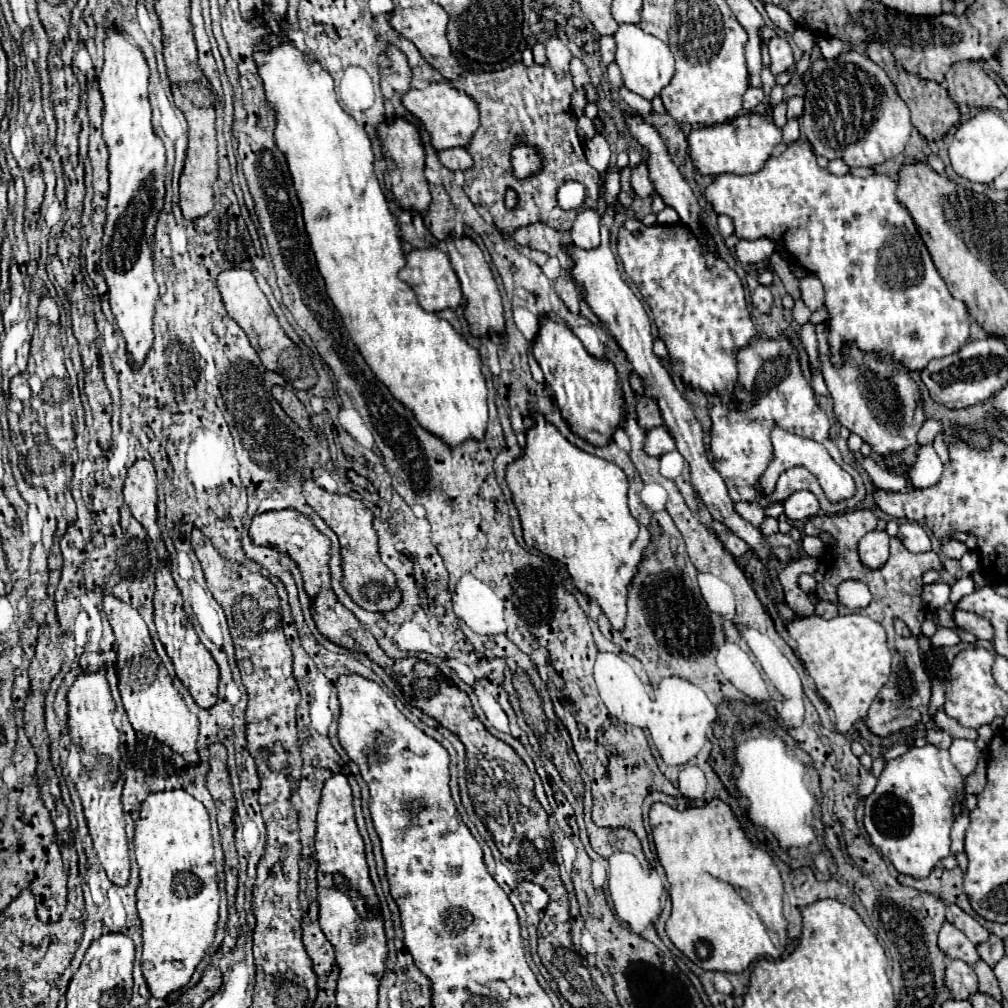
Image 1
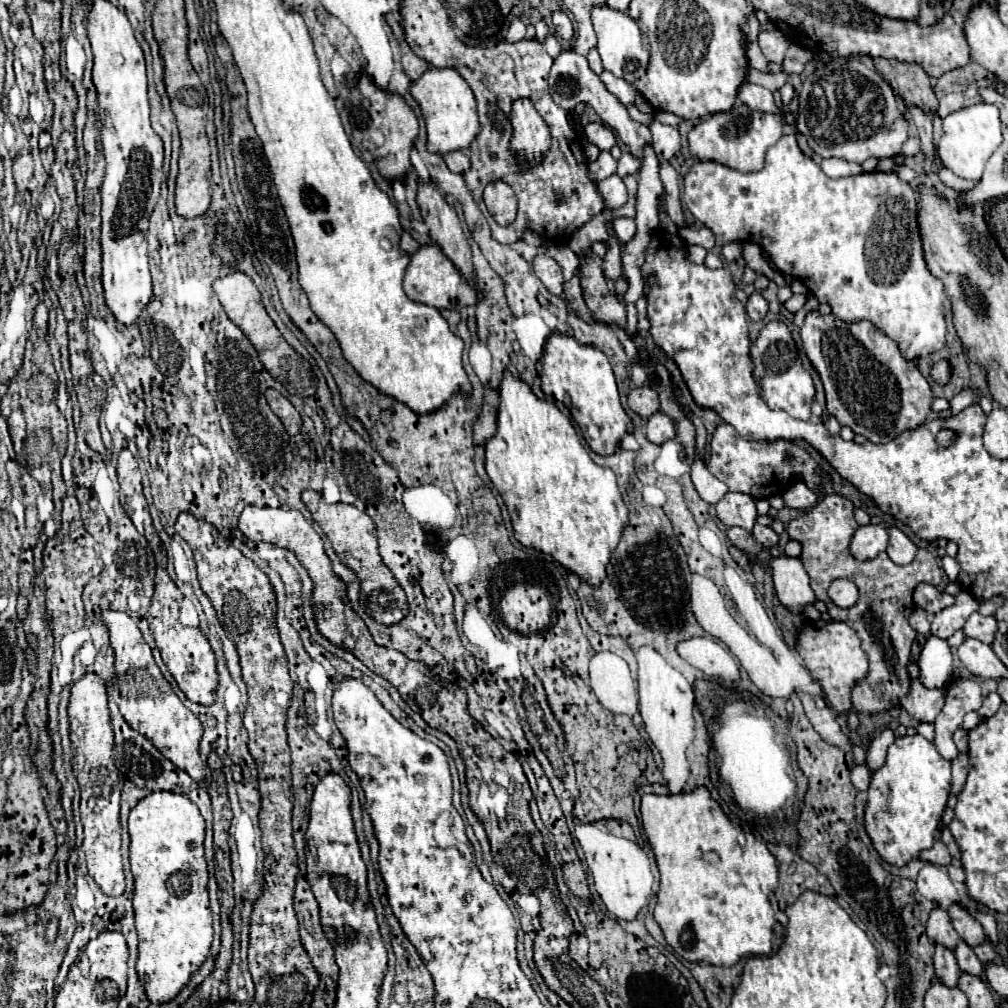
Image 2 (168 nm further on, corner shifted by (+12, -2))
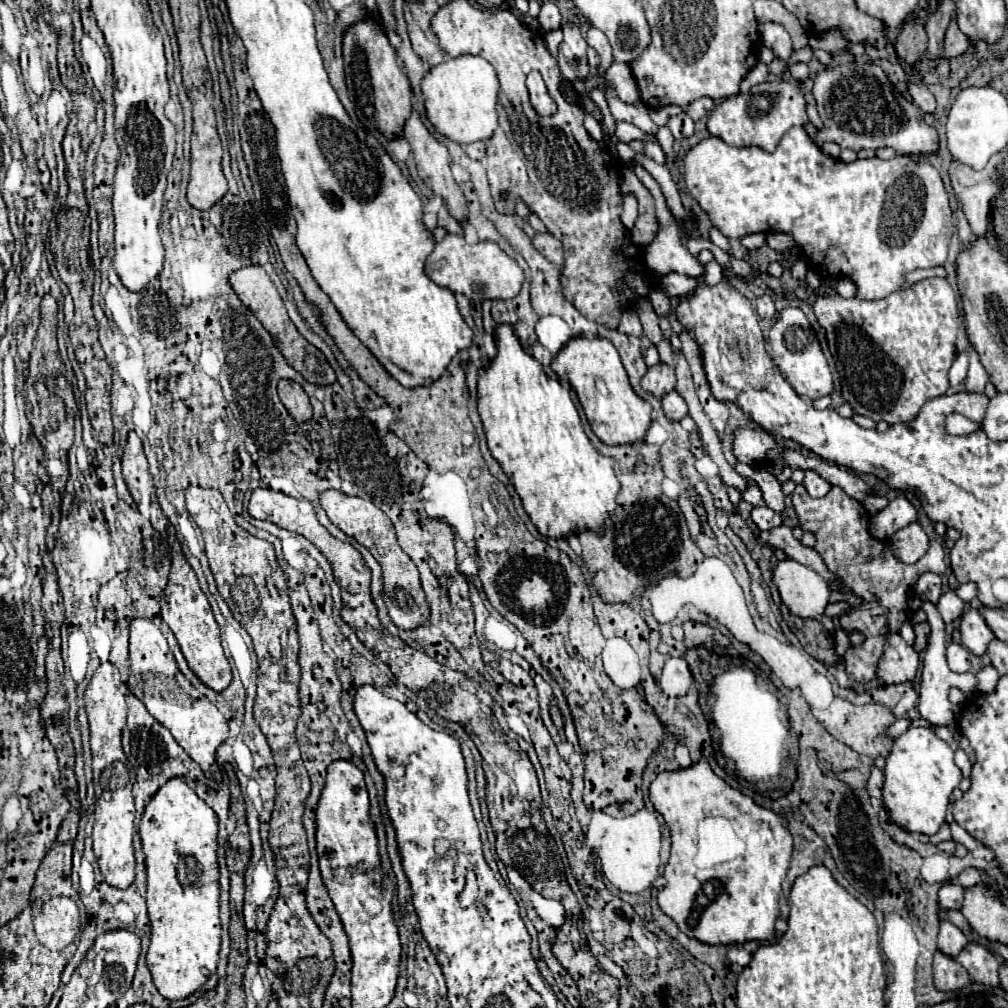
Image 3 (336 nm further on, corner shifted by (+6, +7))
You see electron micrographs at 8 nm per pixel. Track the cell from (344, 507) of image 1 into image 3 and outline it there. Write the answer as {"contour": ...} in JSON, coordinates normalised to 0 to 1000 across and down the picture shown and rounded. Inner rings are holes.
{"contour":[[[335,486],[317,488],[317,500],[321,508],[325,510],[327,518],[335,522],[343,532],[353,534],[359,542],[363,542],[369,548],[369,552],[375,556],[375,560],[379,562],[379,575],[381,575],[379,593],[383,597],[389,617],[401,625],[409,625],[421,619],[425,615],[427,605],[425,605],[425,599],[423,599],[423,593],[417,581],[415,563],[411,562],[407,552],[395,542],[387,514],[377,504],[373,504],[369,498],[363,498],[355,492],[343,492]]]}

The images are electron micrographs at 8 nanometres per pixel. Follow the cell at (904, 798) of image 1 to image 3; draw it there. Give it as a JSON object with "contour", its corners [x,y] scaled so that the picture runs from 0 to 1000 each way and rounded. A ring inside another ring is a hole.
{"contour":[[[903,720],[893,732],[887,734],[887,740],[879,752],[877,762],[877,780],[875,794],[881,806],[881,815],[893,819],[899,825],[925,829],[938,813],[940,790],[950,780],[954,772],[952,762],[946,758],[946,744],[927,730],[923,722]]]}

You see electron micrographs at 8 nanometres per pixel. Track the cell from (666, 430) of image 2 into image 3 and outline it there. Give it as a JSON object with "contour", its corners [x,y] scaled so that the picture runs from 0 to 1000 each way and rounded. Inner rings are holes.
{"contour":[[[665,389],[657,395],[657,407],[659,407],[661,415],[667,419],[673,419],[683,411],[683,403],[673,389]]]}

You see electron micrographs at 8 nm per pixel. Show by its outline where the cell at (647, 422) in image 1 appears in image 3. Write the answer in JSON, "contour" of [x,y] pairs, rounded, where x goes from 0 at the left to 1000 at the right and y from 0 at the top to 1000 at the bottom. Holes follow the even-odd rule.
{"contour":[[[651,361],[651,363],[643,365],[643,369],[641,369],[639,375],[637,375],[637,385],[639,385],[643,391],[651,393],[653,397],[655,397],[659,391],[667,389],[667,387],[669,387],[669,381],[671,381],[671,373],[669,373],[667,365],[661,363],[661,361]]]}

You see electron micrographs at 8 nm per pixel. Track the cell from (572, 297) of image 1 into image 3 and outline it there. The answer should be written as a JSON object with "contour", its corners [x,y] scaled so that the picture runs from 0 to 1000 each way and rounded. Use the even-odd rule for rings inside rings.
{"contour":[[[532,232],[528,238],[530,246],[546,260],[550,260],[550,264],[558,266],[560,264],[560,254],[558,254],[558,242],[554,236],[546,234],[546,232]]]}

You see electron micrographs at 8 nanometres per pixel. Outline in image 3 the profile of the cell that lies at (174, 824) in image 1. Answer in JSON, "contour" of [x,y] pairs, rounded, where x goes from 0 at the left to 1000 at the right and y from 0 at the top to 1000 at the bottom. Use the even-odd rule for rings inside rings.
{"contour":[[[169,772],[145,798],[137,819],[145,847],[145,897],[149,911],[149,940],[145,958],[165,992],[194,984],[214,964],[218,942],[214,806],[179,772]]]}

